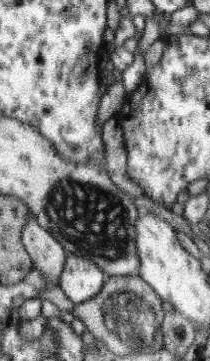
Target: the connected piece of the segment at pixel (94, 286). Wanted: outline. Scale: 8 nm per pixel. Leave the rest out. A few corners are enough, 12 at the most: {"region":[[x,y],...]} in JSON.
{"region":[[68,254],[59,285],[77,305],[97,296],[105,274]]}

